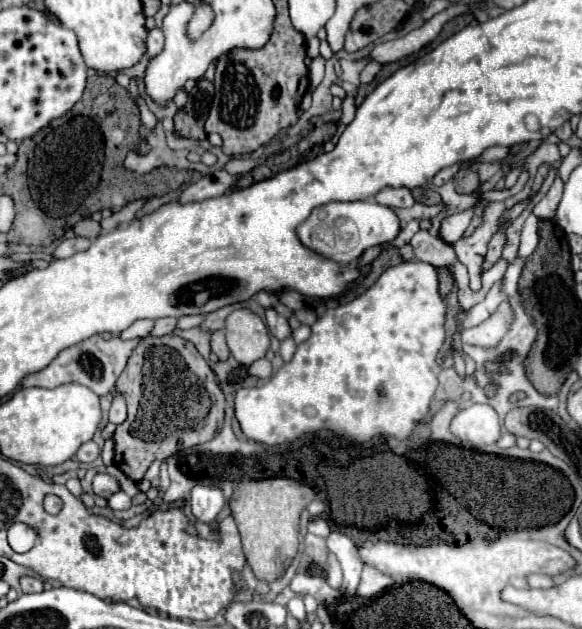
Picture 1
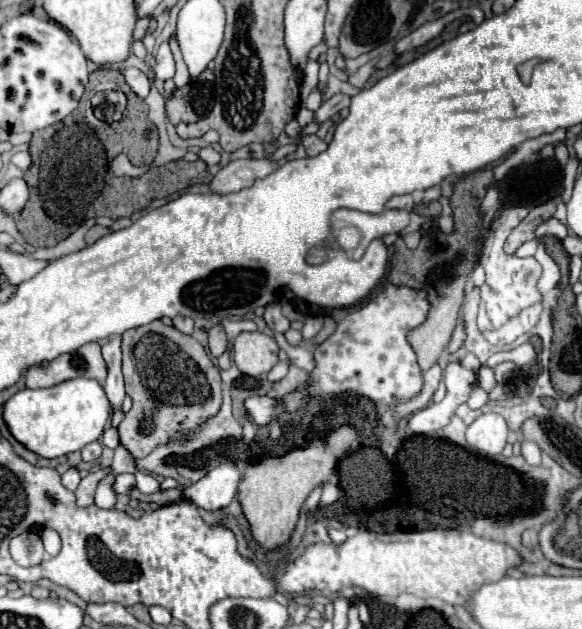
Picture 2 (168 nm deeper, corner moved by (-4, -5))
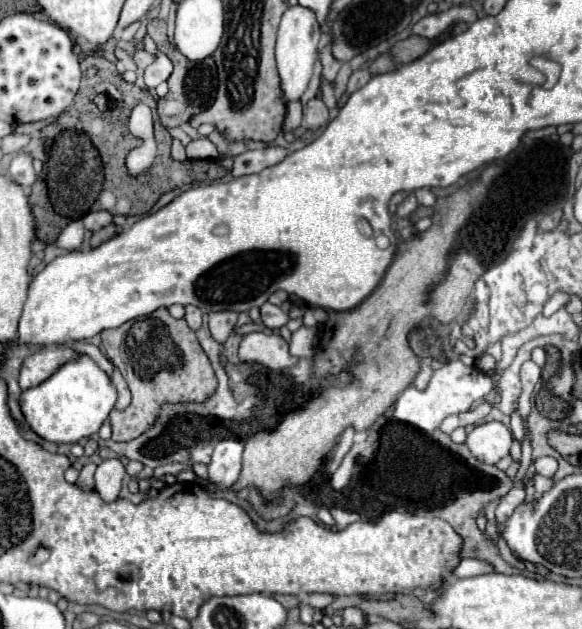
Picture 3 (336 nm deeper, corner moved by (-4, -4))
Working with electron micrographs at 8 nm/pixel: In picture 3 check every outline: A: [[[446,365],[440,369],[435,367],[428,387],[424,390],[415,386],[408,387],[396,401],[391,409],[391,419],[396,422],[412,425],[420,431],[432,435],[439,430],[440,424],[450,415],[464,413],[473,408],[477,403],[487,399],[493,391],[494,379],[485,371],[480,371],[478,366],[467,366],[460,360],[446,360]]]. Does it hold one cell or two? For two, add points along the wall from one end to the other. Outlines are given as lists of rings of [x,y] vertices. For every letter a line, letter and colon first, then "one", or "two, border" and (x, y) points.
A: one

